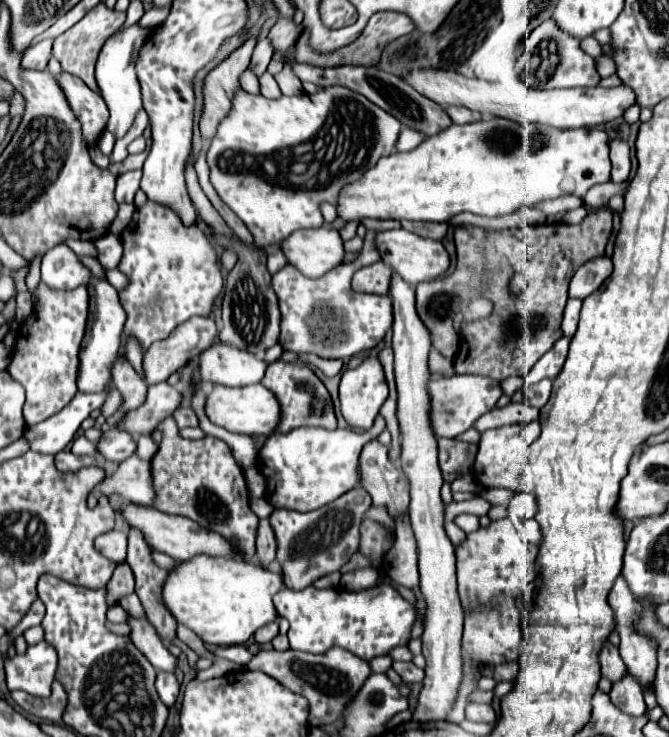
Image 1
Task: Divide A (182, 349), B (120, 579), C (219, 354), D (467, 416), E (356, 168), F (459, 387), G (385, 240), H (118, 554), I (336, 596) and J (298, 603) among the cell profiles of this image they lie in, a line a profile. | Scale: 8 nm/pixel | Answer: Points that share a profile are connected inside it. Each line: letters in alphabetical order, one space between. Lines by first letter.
A
B
C
D F
E
G
H
I J

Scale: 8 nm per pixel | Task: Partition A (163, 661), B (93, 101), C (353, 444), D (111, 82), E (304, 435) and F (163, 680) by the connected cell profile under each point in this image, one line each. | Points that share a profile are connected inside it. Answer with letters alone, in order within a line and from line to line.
A
B
C E
D
F

